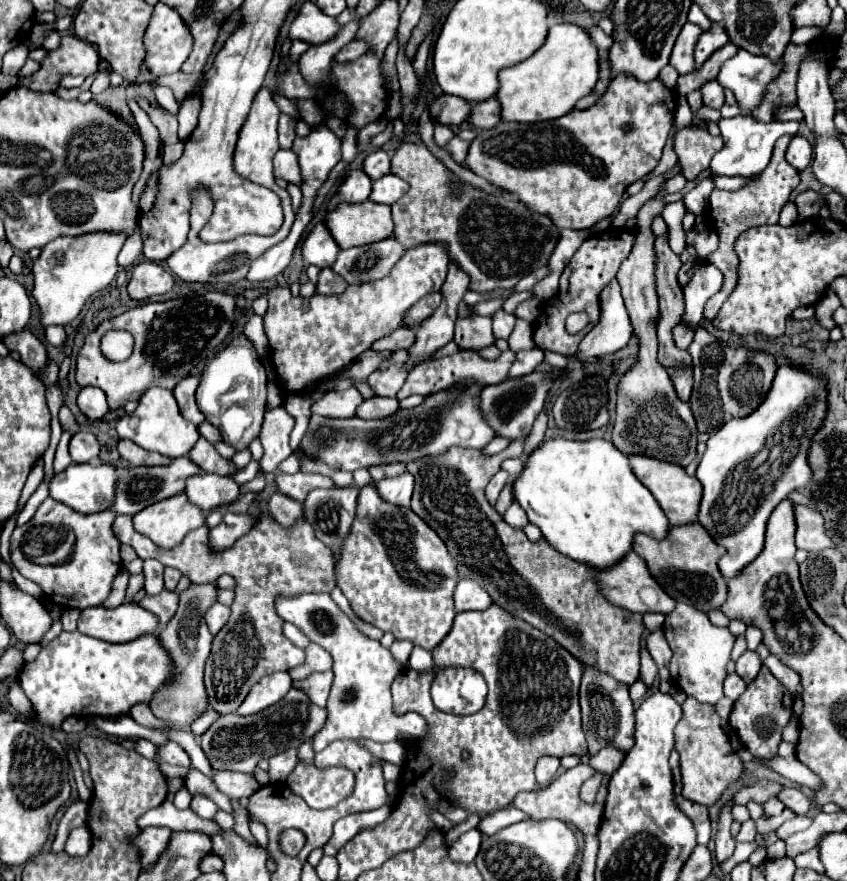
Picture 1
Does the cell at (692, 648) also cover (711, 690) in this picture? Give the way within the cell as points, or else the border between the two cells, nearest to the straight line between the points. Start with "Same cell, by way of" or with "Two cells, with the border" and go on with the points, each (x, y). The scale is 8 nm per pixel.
Same cell, by way of (696, 669)

